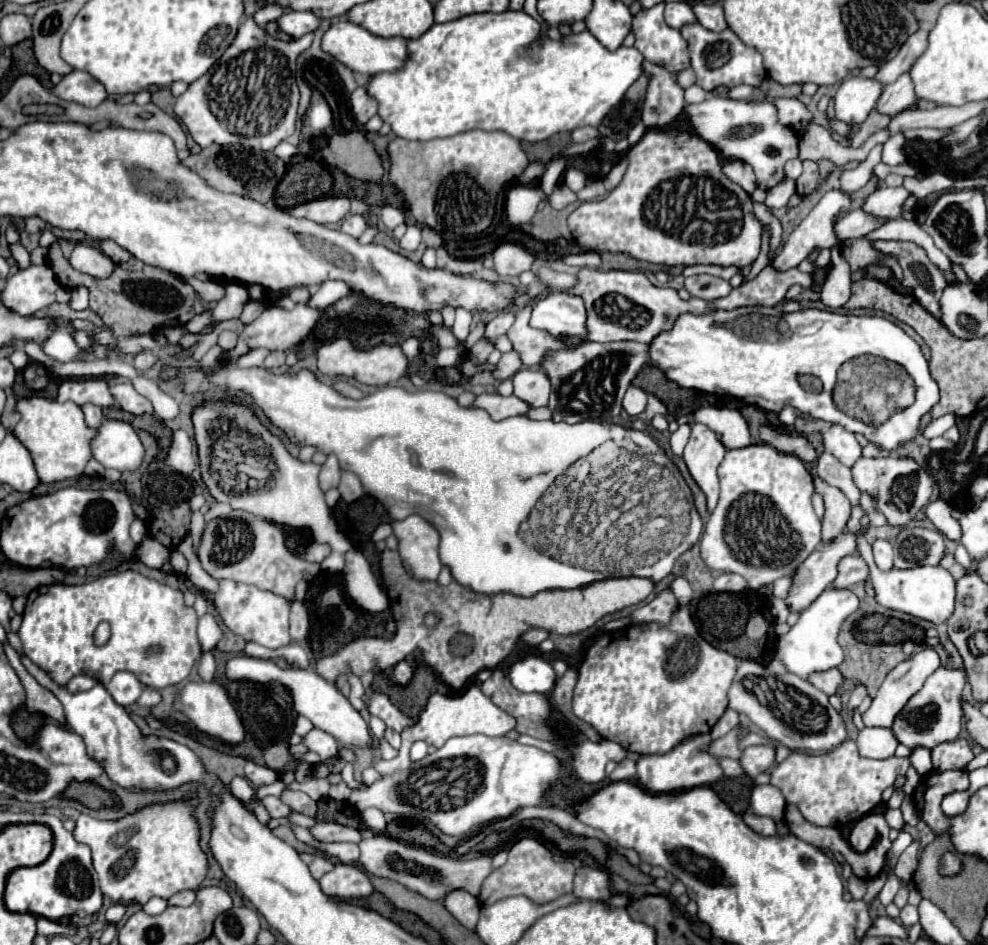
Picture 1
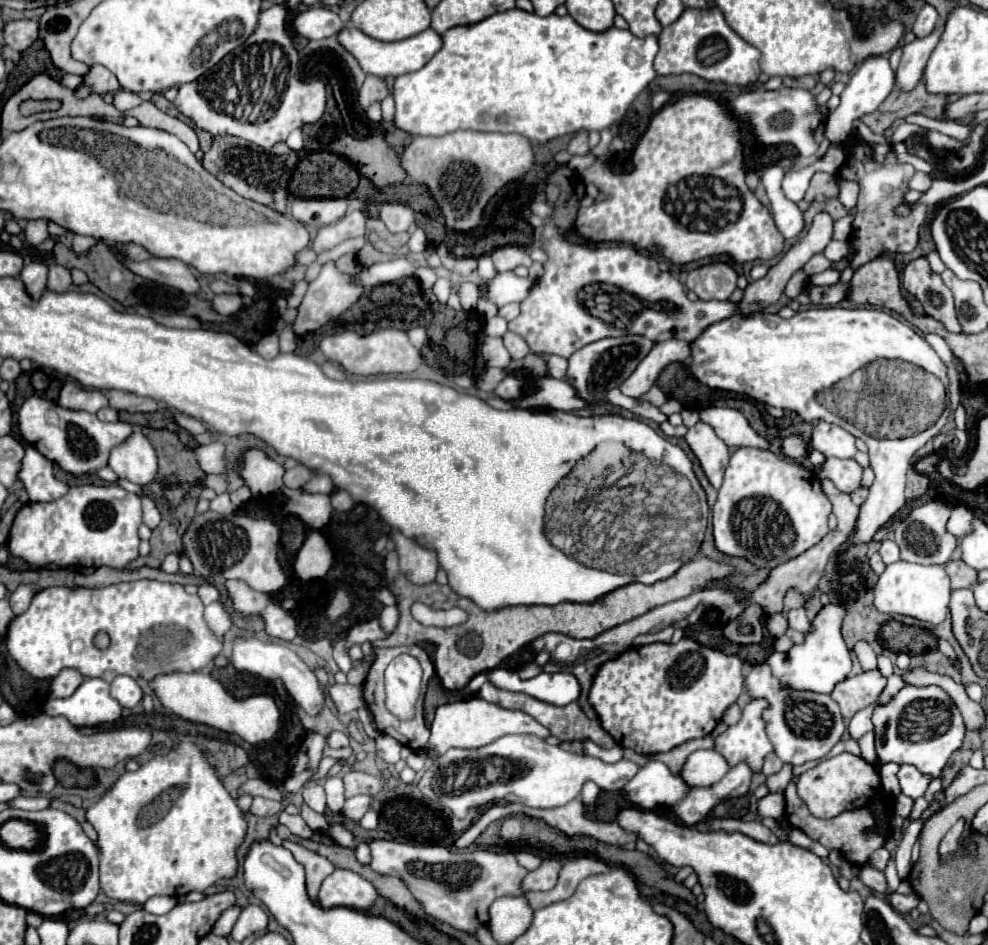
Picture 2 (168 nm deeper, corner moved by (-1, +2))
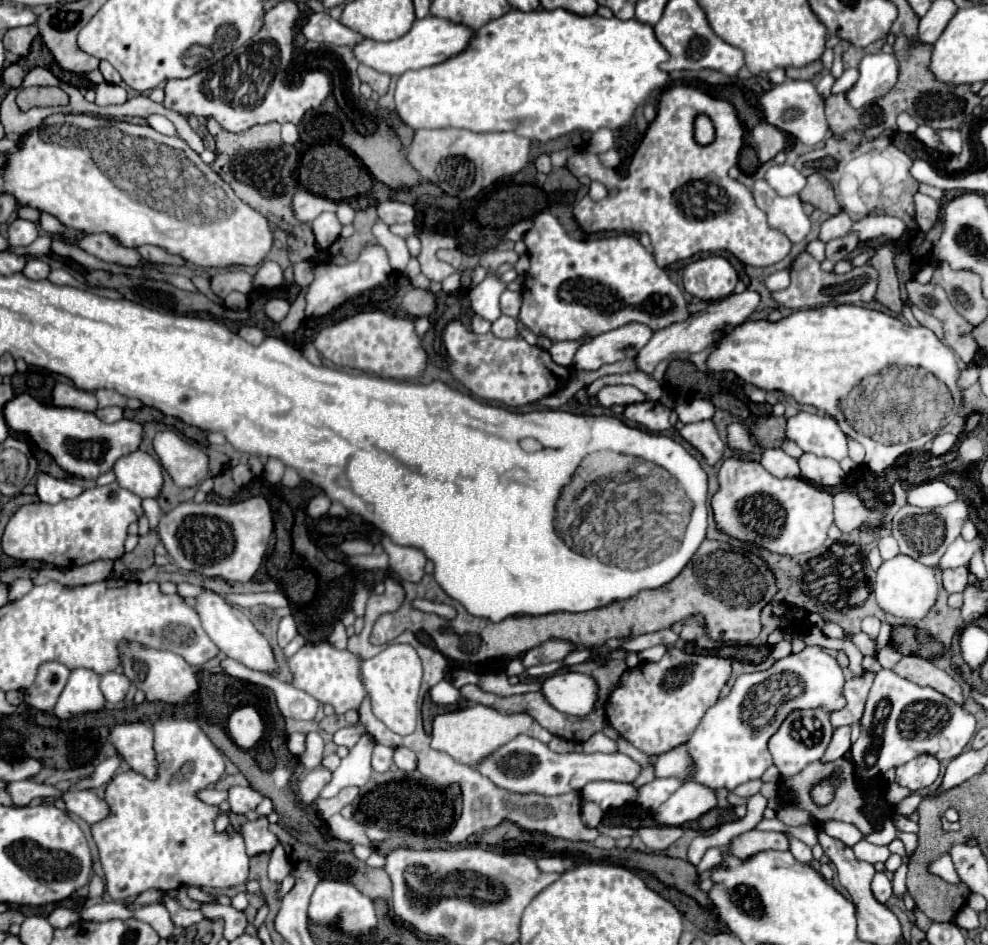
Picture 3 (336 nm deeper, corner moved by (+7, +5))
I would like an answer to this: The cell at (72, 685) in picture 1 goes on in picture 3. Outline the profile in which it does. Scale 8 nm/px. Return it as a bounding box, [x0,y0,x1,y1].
[24,662,70,710]

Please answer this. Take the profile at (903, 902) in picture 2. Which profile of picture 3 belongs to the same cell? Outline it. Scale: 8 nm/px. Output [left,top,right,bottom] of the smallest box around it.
[872,872,892,904]

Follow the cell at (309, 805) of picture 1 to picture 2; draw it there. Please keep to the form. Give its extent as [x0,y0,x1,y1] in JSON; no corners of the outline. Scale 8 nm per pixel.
[304,783,326,813]

